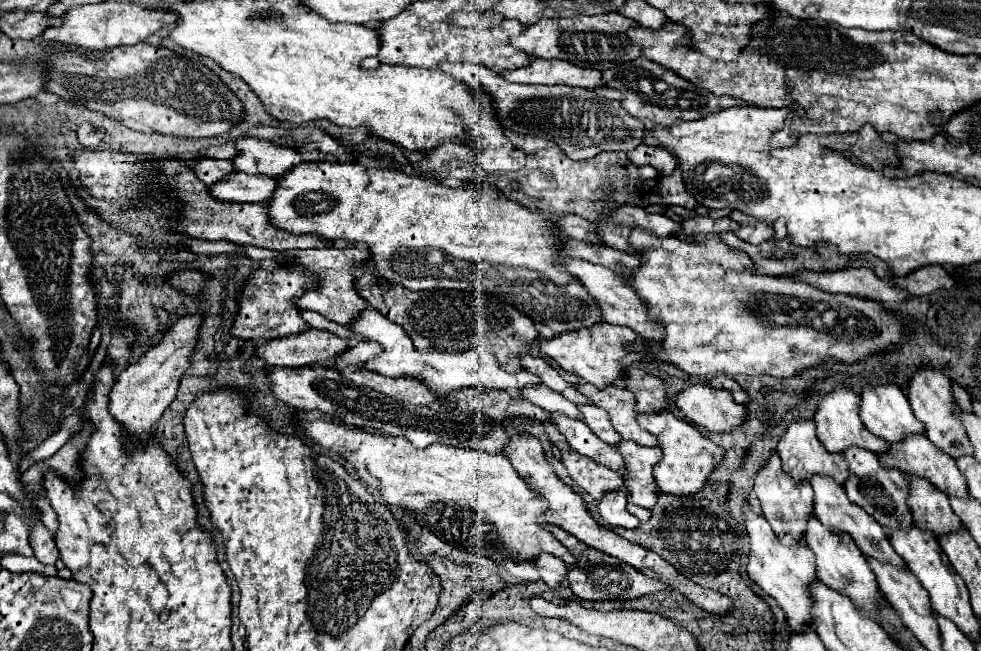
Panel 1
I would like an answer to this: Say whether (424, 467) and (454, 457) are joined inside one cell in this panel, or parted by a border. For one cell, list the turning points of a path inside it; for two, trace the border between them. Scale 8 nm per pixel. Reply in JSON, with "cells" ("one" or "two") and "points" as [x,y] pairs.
{"cells":"one","points":[[440,463]]}

